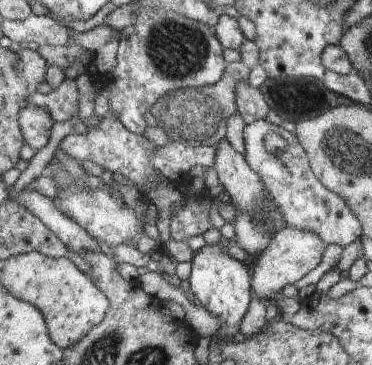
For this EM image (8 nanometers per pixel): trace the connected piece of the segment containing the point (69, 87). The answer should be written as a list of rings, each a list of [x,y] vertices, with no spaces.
[[[66,78],[49,94],[41,95],[42,107],[47,106],[54,121],[69,121],[78,115],[79,92],[75,79]]]

